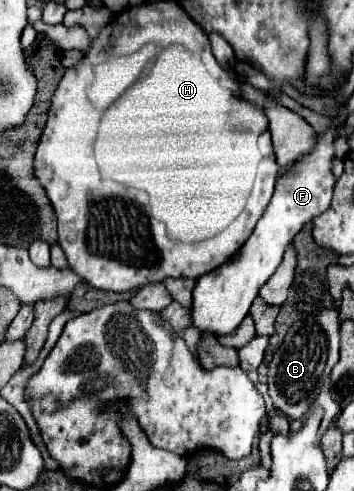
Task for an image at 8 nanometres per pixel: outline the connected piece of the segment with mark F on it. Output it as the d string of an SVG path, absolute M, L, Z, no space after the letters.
M329 127L325 133L317 133L317 145L309 153L301 155L295 163L283 169L281 177L277 179L273 199L263 217L259 219L253 235L245 241L245 245L227 263L197 279L191 309L193 325L197 329L211 331L215 335L233 333L233 329L237 329L237 325L249 313L249 307L253 299L259 295L259 289L279 267L285 247L311 219L329 209L335 185L331 163L335 157L333 143L337 135L337 127Z

